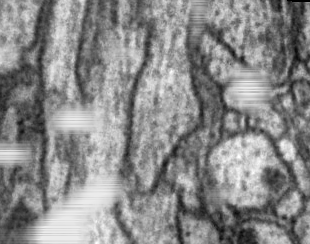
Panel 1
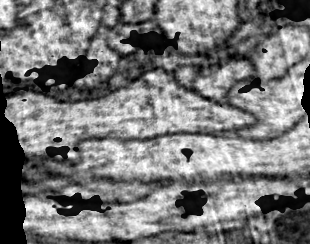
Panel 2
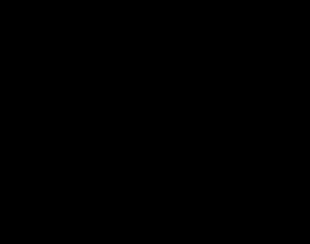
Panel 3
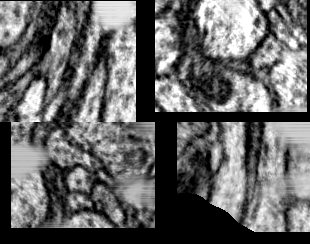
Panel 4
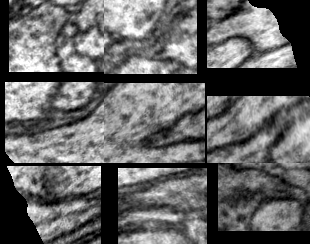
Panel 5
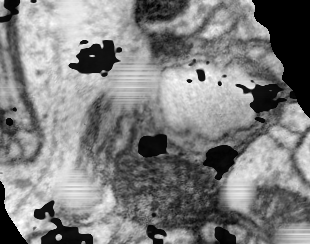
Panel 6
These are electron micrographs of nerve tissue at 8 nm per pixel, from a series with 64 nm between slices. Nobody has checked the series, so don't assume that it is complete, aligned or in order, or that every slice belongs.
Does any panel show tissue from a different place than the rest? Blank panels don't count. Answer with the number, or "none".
6

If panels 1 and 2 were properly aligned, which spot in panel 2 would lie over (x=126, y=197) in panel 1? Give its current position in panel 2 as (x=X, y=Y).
(x=244, y=131)

